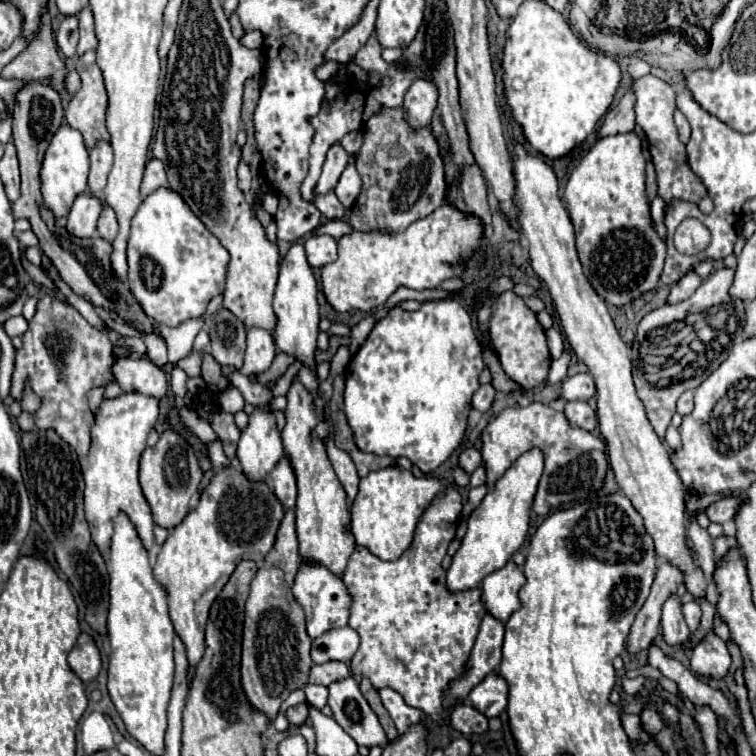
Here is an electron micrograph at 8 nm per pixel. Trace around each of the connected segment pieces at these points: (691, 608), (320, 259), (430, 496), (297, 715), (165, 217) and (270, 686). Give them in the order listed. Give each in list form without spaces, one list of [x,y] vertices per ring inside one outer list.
[[[688,602],[682,606],[682,614],[684,614],[684,620],[686,620],[690,632],[696,632],[696,628],[700,624],[700,616],[702,616],[700,606],[696,602]]]
[[[312,234],[304,242],[304,248],[312,268],[322,268],[336,260],[336,240],[328,234]]]
[[[388,466],[360,478],[358,494],[350,502],[350,532],[358,546],[368,548],[380,560],[396,560],[410,546],[418,518],[444,490],[436,478],[416,478],[410,470]]]
[[[304,702],[304,704],[298,704],[298,706],[288,708],[288,710],[286,710],[286,716],[288,716],[290,724],[300,726],[300,724],[306,722],[306,718],[308,718],[308,710],[310,710],[310,706]]]
[[[160,188],[148,198],[144,198],[136,216],[132,218],[132,230],[128,238],[128,284],[136,300],[142,304],[144,312],[152,316],[158,324],[166,324],[174,328],[184,320],[200,318],[208,302],[216,294],[224,292],[228,260],[230,256],[226,248],[192,214],[192,210],[184,204],[180,194],[168,188]]]
[[[288,510],[276,544],[270,550],[264,566],[256,572],[250,586],[250,596],[246,602],[244,620],[244,640],[242,640],[242,684],[244,692],[254,708],[264,712],[268,718],[276,718],[280,704],[290,692],[304,688],[308,682],[308,672],[312,668],[310,658],[310,636],[306,634],[306,620],[302,606],[292,596],[294,576],[300,568],[298,540],[294,528],[294,510]]]

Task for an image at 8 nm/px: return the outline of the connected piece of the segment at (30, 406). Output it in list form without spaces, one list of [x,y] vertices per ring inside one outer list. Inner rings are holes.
[[[28,388],[28,390],[24,390],[24,398],[22,398],[22,410],[24,412],[30,412],[30,414],[34,414],[36,410],[38,410],[38,406],[40,406],[40,398]]]

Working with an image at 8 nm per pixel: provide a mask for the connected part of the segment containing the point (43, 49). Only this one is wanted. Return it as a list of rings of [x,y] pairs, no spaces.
[[[48,4],[42,6],[40,12],[40,28],[22,56],[16,56],[8,66],[2,70],[4,79],[42,80],[52,76],[52,86],[62,92],[62,82],[66,76],[64,60],[58,56],[56,42],[52,38],[50,28],[50,14]]]

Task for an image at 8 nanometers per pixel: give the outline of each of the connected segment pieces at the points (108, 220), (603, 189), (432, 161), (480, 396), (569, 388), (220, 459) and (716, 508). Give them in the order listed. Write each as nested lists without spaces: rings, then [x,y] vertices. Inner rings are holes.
[[[106,206],[106,208],[102,210],[102,214],[100,214],[100,220],[98,220],[98,234],[100,234],[104,240],[108,240],[108,242],[112,242],[112,240],[116,238],[116,234],[118,234],[116,214],[114,214],[114,210],[112,210],[110,206]]]
[[[636,132],[598,140],[574,166],[562,202],[574,226],[582,272],[606,304],[620,308],[658,288],[666,242],[652,226],[646,196],[646,160]]]
[[[382,108],[378,114],[372,114],[364,126],[364,144],[362,144],[362,150],[360,150],[360,156],[356,160],[356,168],[362,176],[362,190],[360,190],[360,196],[356,198],[356,204],[352,206],[350,210],[350,226],[358,232],[372,232],[372,230],[380,230],[380,232],[404,232],[404,228],[408,228],[412,222],[432,214],[438,206],[444,204],[444,194],[446,194],[446,182],[444,182],[444,164],[442,164],[442,158],[438,154],[438,142],[434,140],[434,136],[430,134],[430,128],[424,128],[424,130],[410,130],[410,126],[406,124],[404,120],[404,110],[392,110],[392,108]]]
[[[482,384],[474,394],[472,394],[472,408],[478,412],[488,412],[492,402],[496,398],[496,390],[492,384]]]
[[[576,374],[562,382],[564,400],[590,400],[596,394],[596,386],[590,374]]]
[[[219,440],[208,443],[208,455],[214,472],[230,465],[230,460],[224,455],[222,443]]]
[[[720,498],[718,502],[714,502],[706,508],[706,516],[710,522],[724,524],[724,522],[734,518],[740,502],[742,502],[742,498]]]

